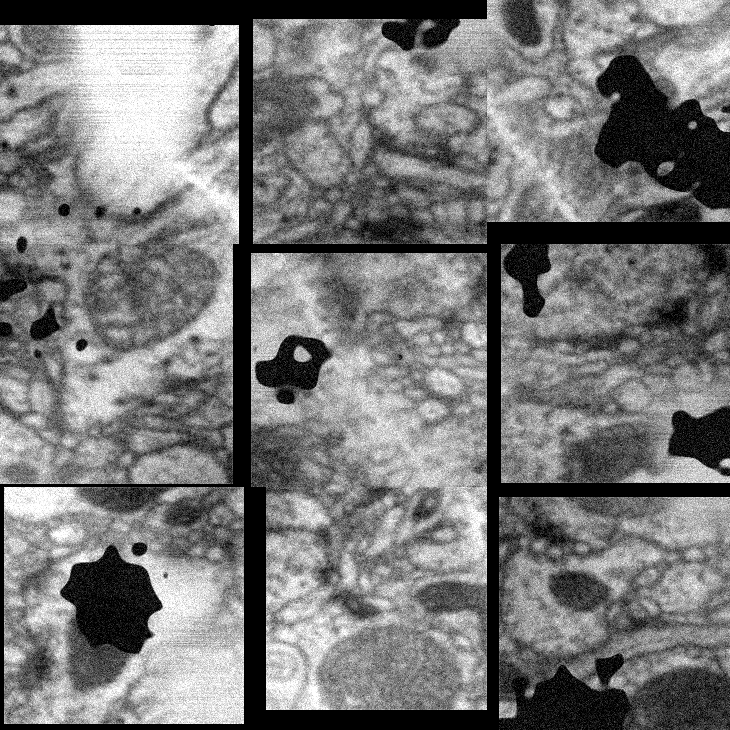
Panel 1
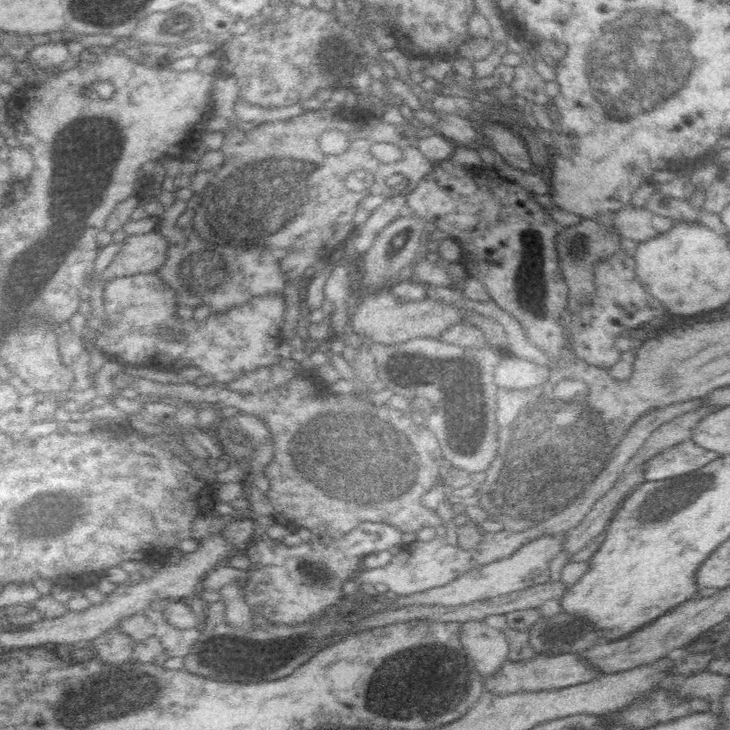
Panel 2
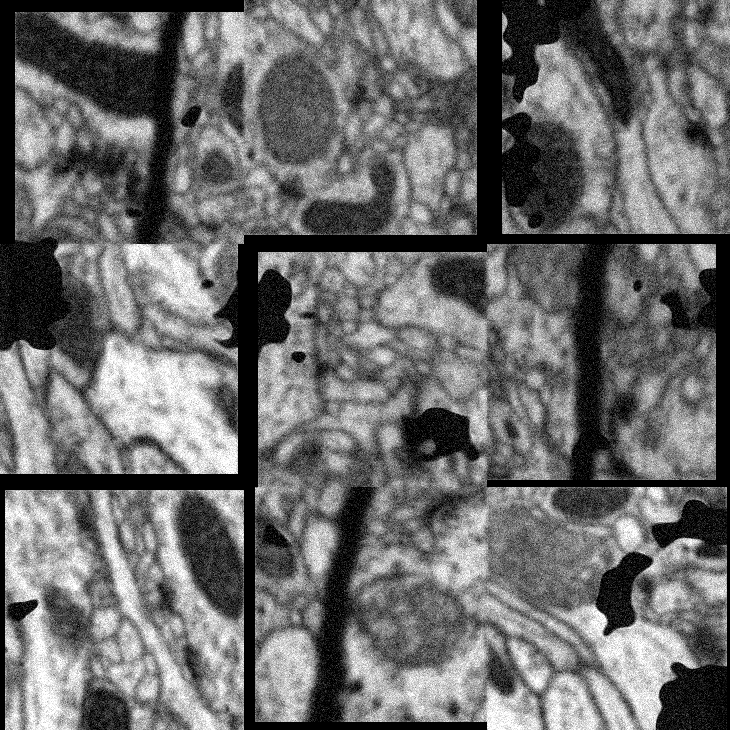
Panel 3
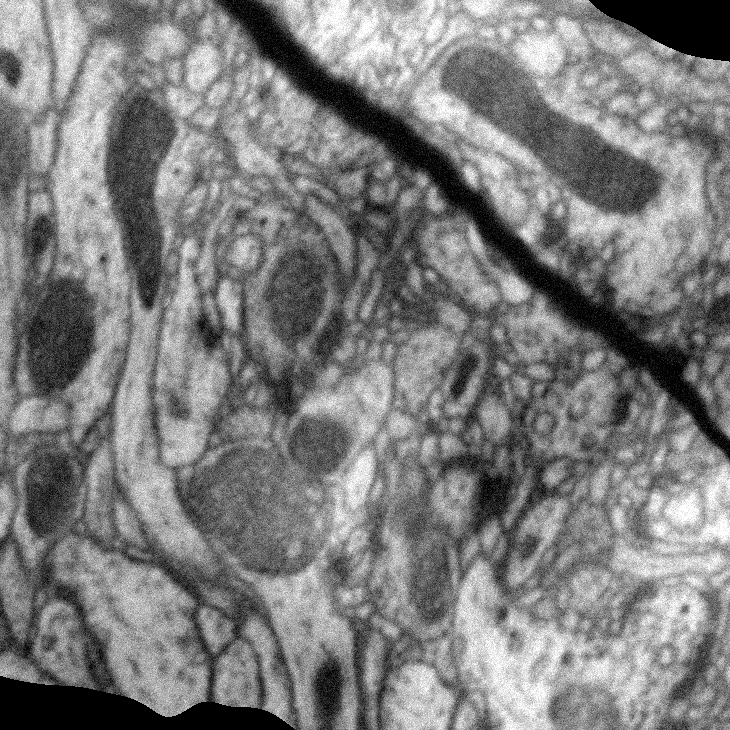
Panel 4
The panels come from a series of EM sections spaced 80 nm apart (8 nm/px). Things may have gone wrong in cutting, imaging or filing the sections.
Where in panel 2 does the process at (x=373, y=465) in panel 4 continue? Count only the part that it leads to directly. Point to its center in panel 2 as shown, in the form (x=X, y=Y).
(x=512, y=372)

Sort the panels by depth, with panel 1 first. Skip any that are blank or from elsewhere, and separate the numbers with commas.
1, 2, 3, 4

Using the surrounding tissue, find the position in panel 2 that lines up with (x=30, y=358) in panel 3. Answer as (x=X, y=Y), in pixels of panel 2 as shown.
(x=589, y=671)

